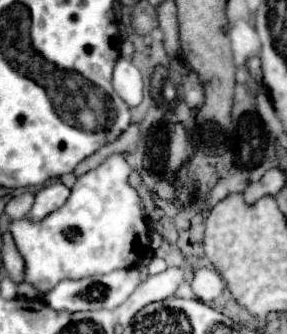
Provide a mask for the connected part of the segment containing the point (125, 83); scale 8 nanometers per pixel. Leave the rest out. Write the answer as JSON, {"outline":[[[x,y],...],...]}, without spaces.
{"outline":[[[119,58],[113,68],[113,88],[127,102],[127,106],[139,106],[143,100],[145,84],[137,66],[127,58]]]}

